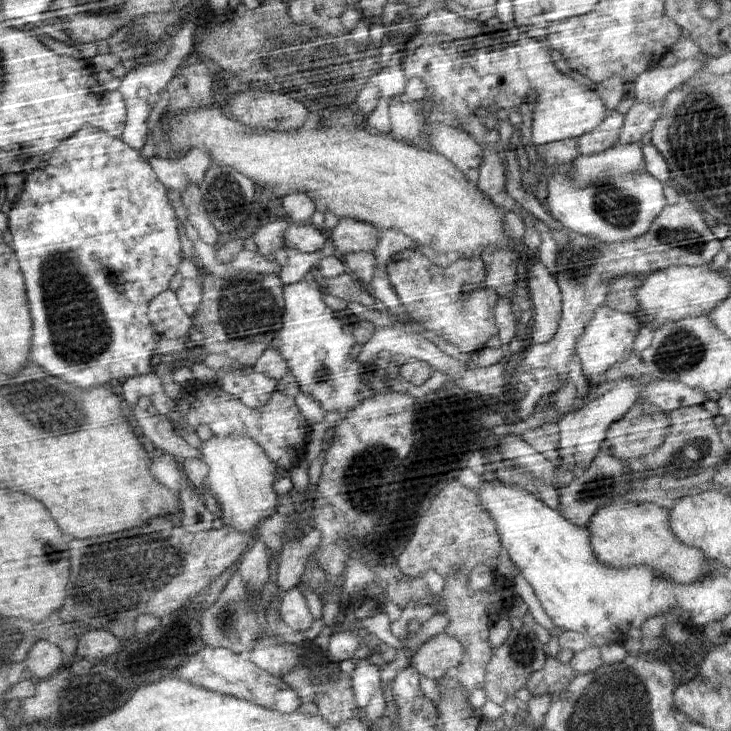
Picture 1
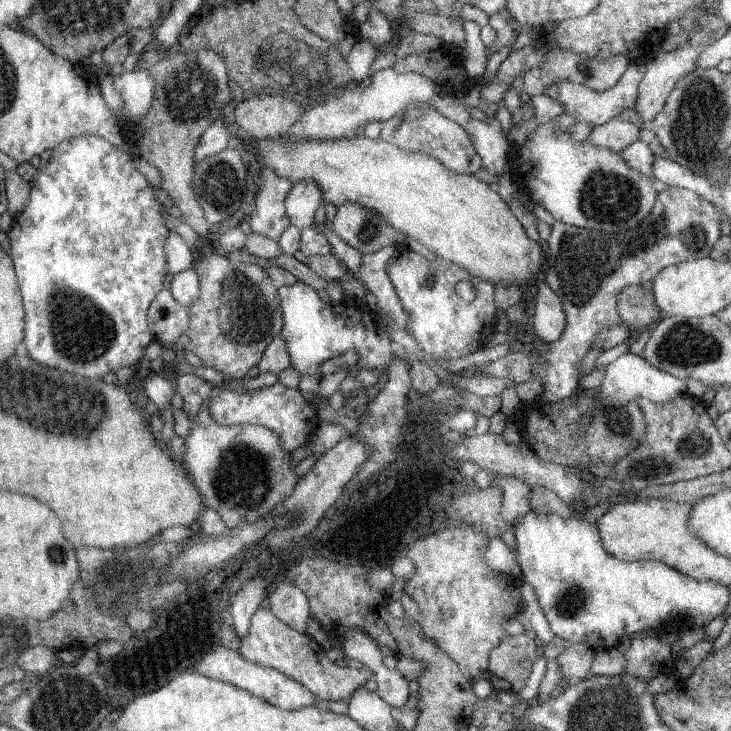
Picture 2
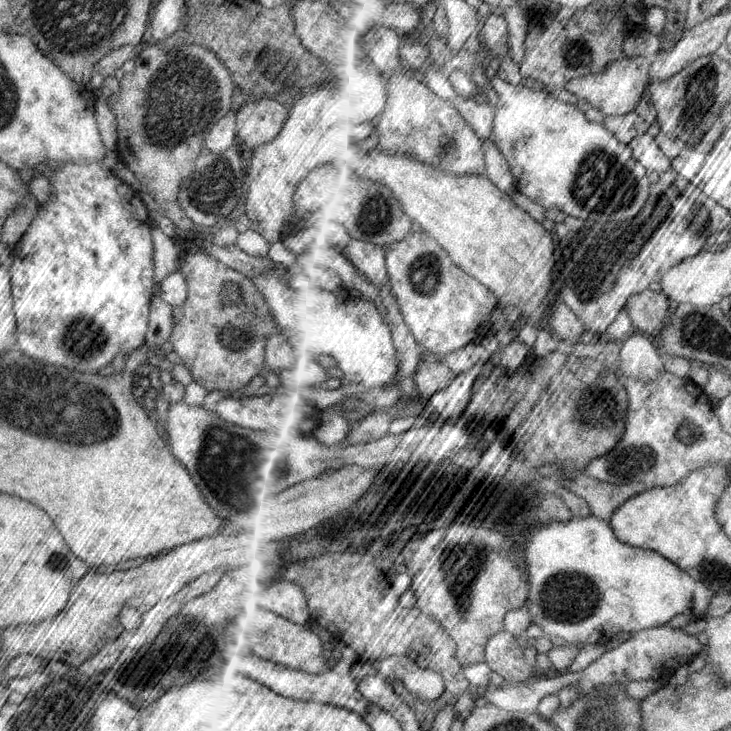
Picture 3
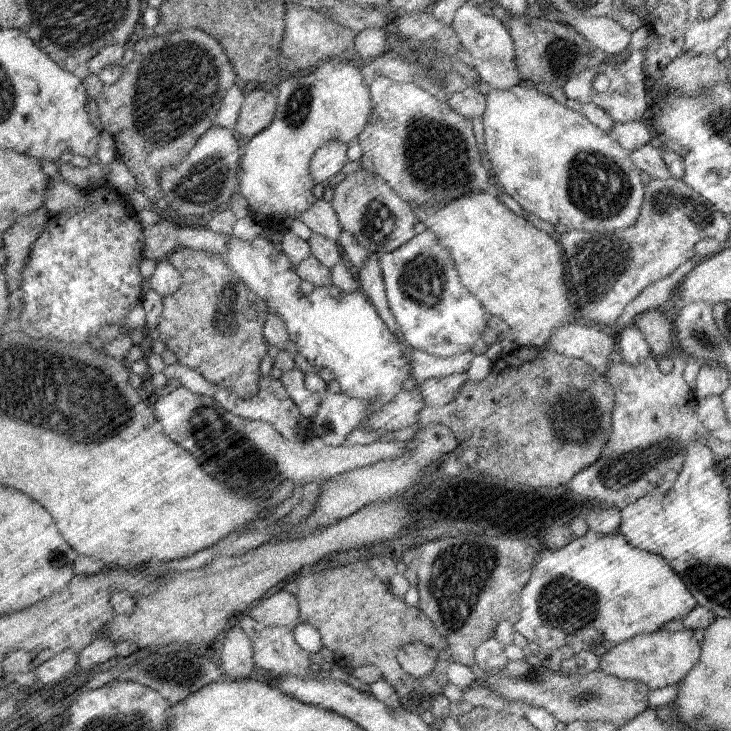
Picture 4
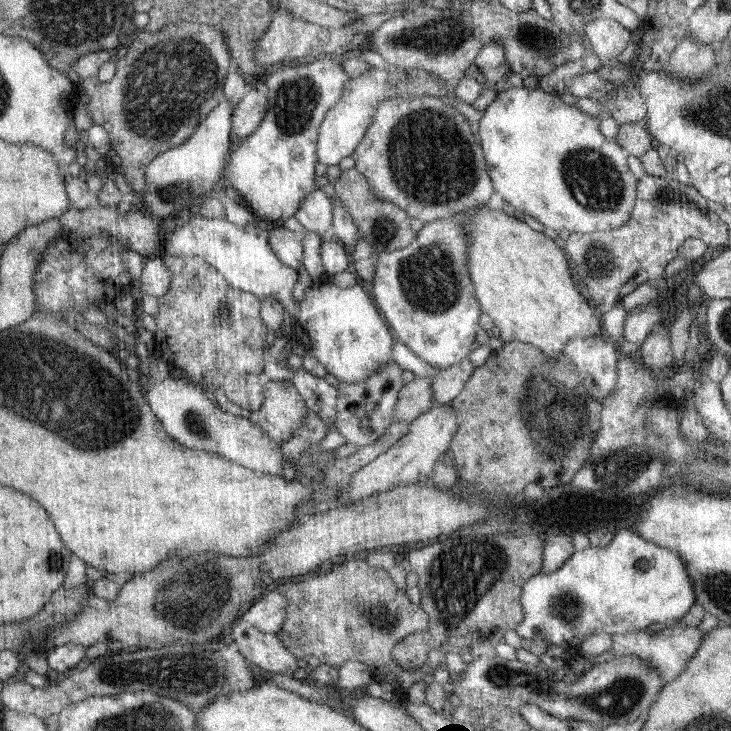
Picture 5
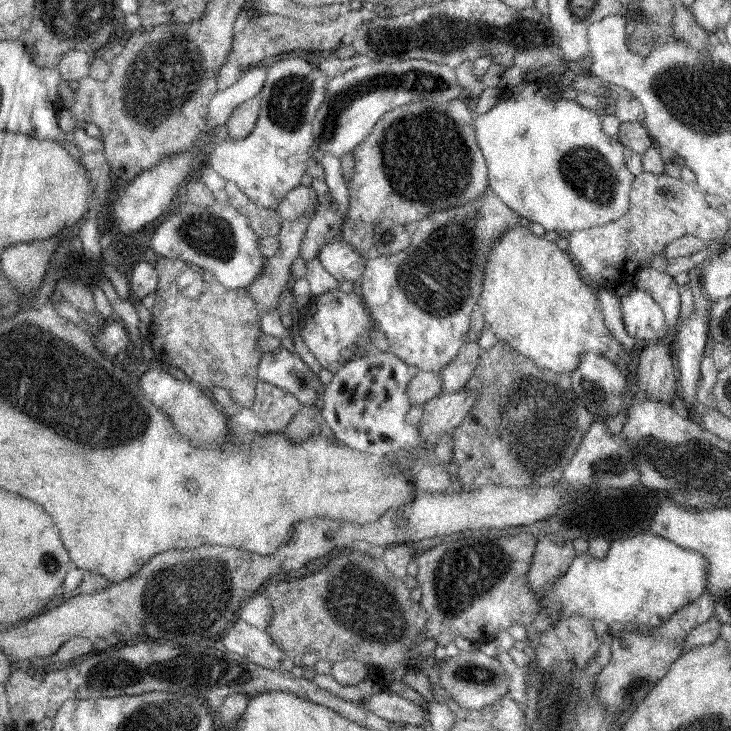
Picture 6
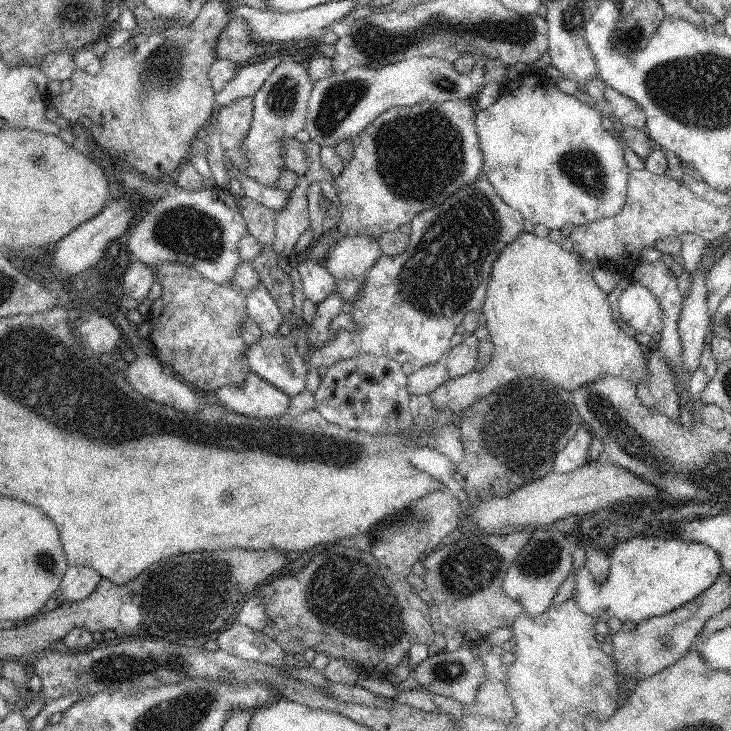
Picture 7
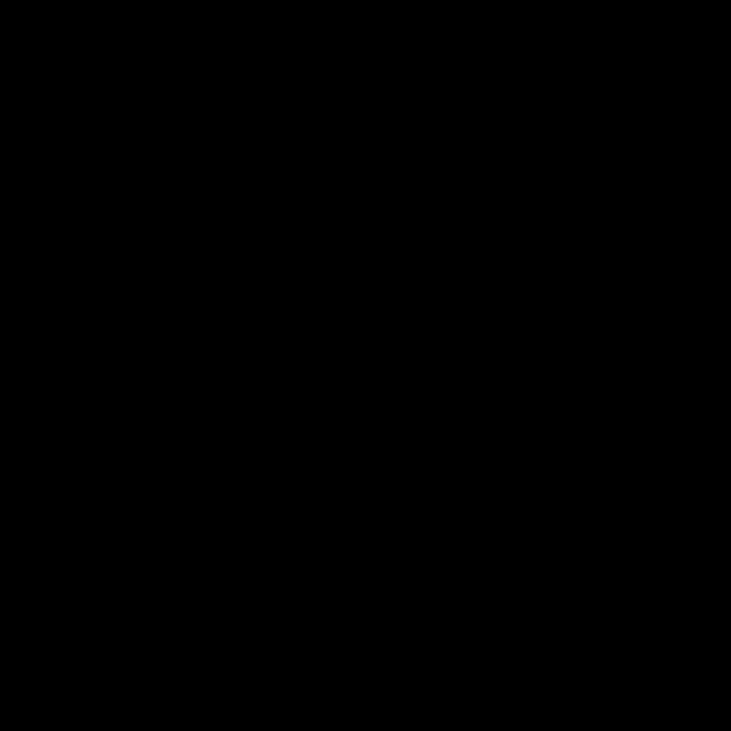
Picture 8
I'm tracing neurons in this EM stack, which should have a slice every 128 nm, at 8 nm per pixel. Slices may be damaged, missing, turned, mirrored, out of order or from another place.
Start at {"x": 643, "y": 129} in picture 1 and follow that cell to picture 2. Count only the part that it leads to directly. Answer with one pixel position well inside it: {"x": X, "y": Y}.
{"x": 664, "y": 70}

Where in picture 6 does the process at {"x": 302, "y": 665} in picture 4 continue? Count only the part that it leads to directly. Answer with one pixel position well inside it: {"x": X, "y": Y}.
{"x": 242, "y": 639}

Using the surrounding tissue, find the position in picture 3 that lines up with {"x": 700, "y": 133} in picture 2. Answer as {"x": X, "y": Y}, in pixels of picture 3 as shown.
{"x": 701, "y": 126}

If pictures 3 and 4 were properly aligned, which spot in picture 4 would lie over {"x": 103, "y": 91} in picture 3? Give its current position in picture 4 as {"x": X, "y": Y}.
{"x": 104, "y": 84}

